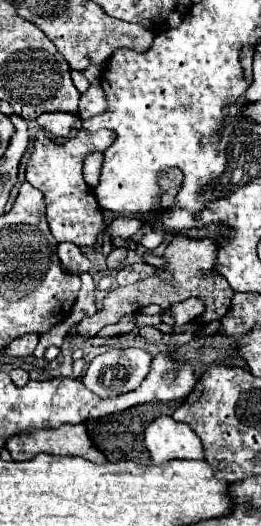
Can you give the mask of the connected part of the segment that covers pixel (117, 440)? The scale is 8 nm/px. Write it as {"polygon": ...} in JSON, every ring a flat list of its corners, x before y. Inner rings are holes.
{"polygon":[[171,401,171,403,147,403,147,405,137,405,133,409,127,409,123,413,115,413,115,415,107,415,95,421,87,421,87,431,91,441,95,443,95,447,109,459,109,461,119,461,119,459,131,459,131,461,139,461,143,465,151,463,151,457,147,453,147,447,143,443,143,433,147,423,155,421,155,417,161,415,169,415,173,413,177,407,181,405,181,401]]}

